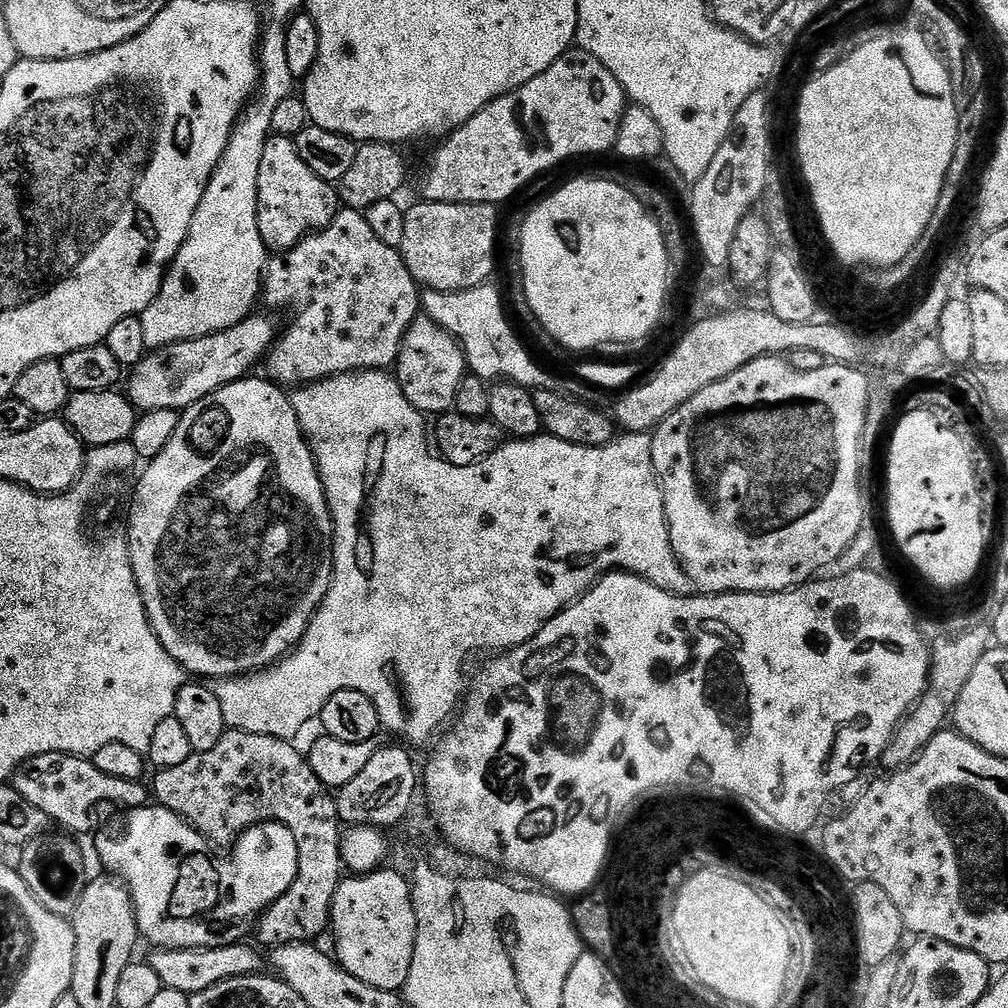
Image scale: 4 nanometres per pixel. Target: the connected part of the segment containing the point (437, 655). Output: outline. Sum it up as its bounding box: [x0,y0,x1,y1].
[214,370,693,745]

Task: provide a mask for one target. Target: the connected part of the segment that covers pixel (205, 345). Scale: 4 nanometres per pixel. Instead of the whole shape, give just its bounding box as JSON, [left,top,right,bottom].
[126,314,278,412]

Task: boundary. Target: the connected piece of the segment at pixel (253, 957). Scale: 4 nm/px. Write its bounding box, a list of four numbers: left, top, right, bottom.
[150,942,265,998]

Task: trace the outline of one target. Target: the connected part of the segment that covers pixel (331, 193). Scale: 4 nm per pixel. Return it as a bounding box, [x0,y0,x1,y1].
[258,137,341,252]

